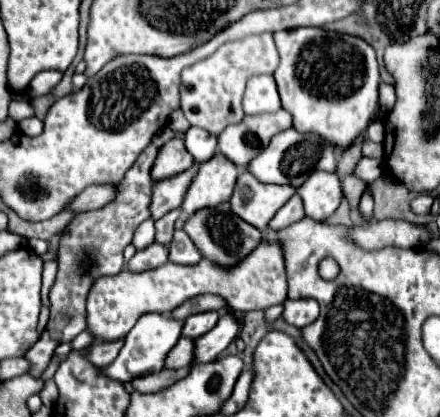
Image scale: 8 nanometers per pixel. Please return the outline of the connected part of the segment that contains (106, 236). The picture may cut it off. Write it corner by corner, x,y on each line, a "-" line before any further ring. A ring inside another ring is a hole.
152,143
140,153
136,163
128,169
122,183
118,185
118,195
112,203
108,203
106,207
96,209
96,211
78,213
70,221
70,225
68,225
70,231
60,241
56,283
50,289
52,309
50,309
48,327
42,333
40,341
32,349
28,349
28,353
24,355
24,359
30,363
28,375
42,379
42,373
48,367
48,363
54,355
54,349
60,343
70,343
76,335
80,335
86,329
86,295
88,295
94,279
104,277
104,275
116,275
122,271
124,247
132,243
132,235
134,235
136,227
150,217
150,211
148,211
148,203
150,203
150,195
152,195
150,193
150,187
152,187
150,169
154,165
156,153
158,153
158,149

